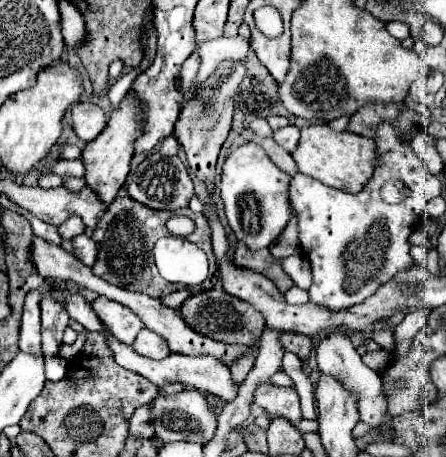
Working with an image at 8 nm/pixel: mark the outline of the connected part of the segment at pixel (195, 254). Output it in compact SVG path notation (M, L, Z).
M163 237L153 249L155 265L165 281L197 287L208 277L206 254L183 237Z

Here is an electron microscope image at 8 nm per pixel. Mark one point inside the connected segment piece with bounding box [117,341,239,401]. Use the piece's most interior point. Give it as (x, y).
(204, 373)

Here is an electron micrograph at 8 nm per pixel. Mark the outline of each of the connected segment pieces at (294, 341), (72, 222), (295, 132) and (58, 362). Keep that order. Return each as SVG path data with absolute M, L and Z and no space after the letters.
M283 333L283 335L279 335L279 337L281 337L281 345L283 345L283 349L287 349L287 351L295 353L301 361L303 361L303 359L307 359L307 357L311 355L311 351L315 349L313 339L311 339L311 337L307 337L307 335Z
M69 217L69 221L65 221L63 225L59 225L59 233L63 239L73 239L75 235L81 235L85 229L81 217Z
M287 125L283 129L275 129L273 131L273 139L281 147L285 147L287 151L293 151L295 145L297 145L297 141L299 141L299 127L297 125Z
M45 357L45 377L49 381L59 381L65 375L67 363L59 357Z

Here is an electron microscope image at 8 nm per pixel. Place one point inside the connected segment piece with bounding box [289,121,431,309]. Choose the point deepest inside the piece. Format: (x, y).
(356, 242)

